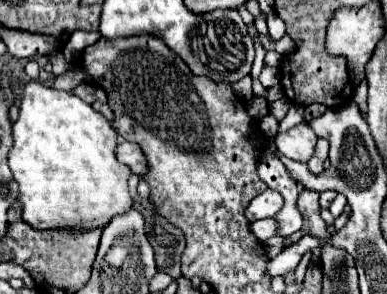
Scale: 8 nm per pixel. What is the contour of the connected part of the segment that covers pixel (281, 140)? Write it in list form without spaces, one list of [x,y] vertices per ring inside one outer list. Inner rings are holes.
[[[301,122],[299,126],[291,128],[289,132],[277,134],[275,144],[277,144],[279,152],[285,154],[287,158],[297,160],[297,162],[307,162],[313,156],[313,150],[315,150],[315,144],[317,144],[317,136],[311,130],[311,126]]]

